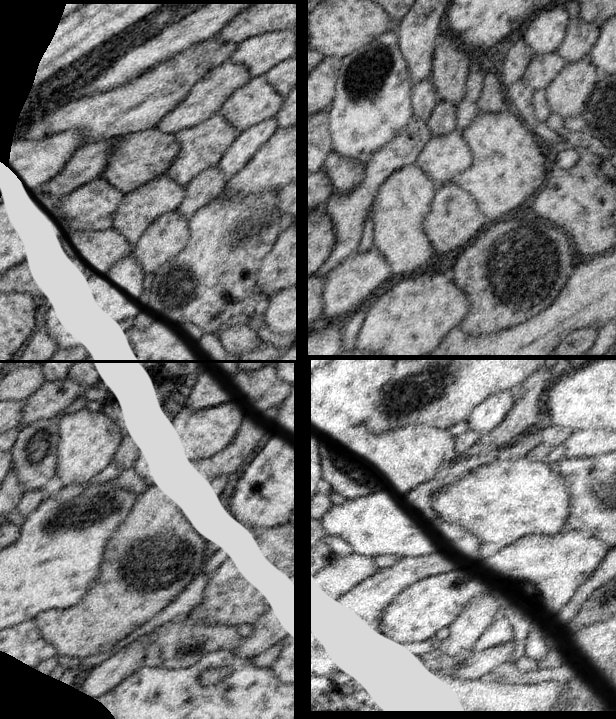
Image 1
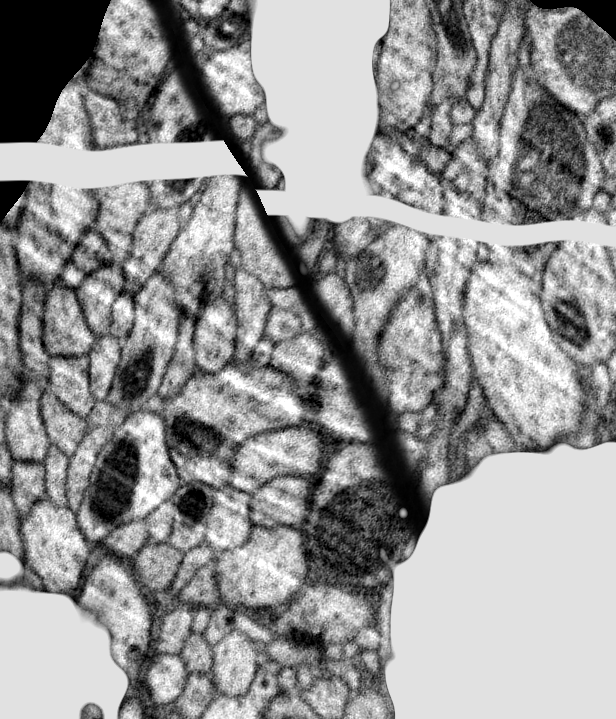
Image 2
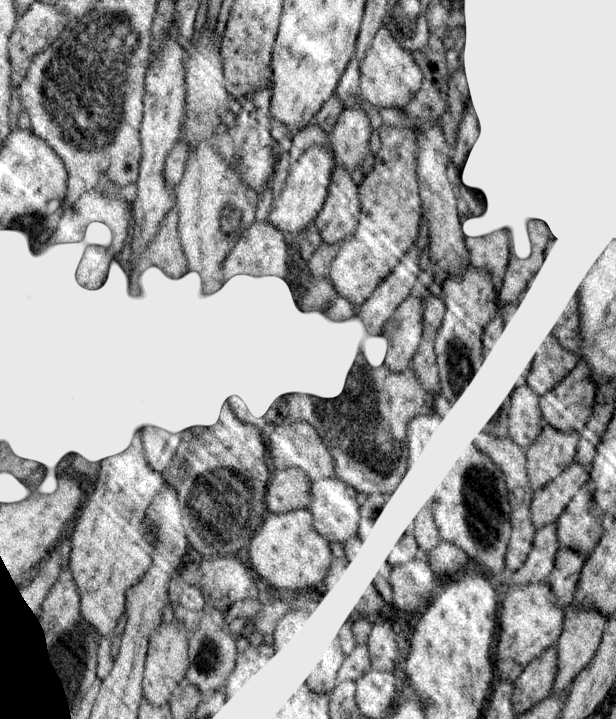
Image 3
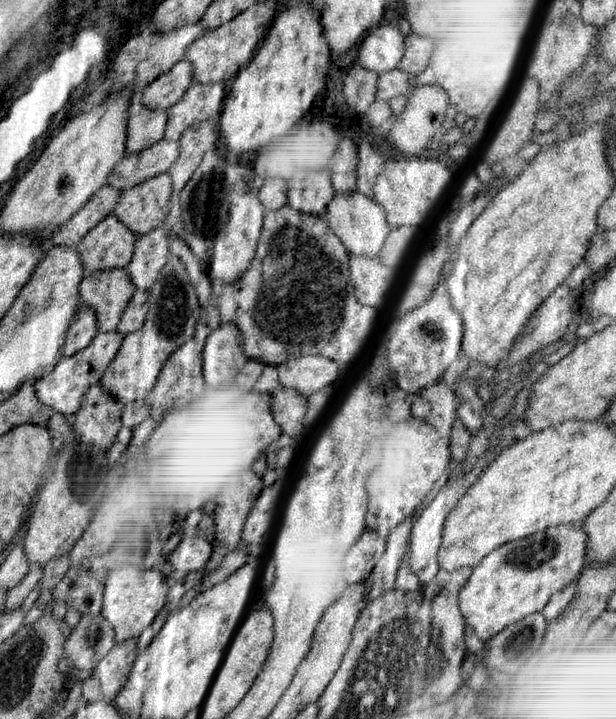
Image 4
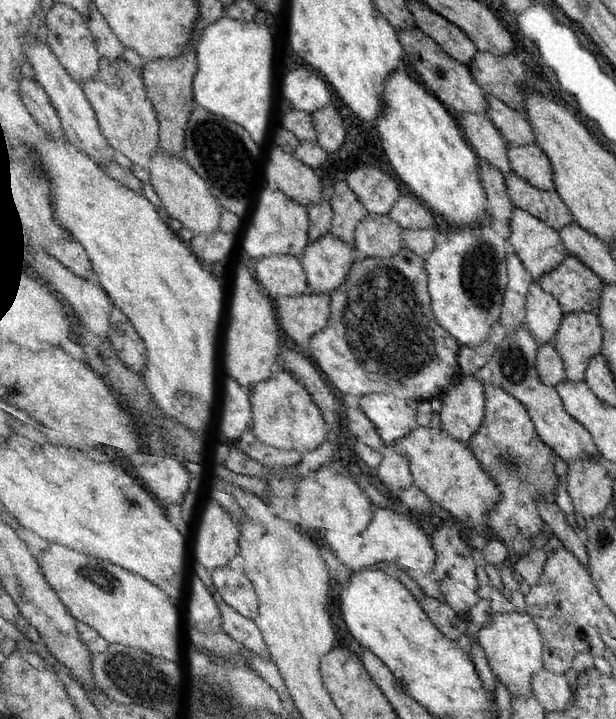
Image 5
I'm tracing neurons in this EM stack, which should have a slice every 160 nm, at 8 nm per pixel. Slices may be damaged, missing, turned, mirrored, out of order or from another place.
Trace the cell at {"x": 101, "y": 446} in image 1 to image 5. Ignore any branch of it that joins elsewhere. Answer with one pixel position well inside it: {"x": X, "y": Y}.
{"x": 512, "y": 644}

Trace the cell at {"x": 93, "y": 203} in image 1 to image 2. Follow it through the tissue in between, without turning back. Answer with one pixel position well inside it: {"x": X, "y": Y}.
{"x": 91, "y": 254}

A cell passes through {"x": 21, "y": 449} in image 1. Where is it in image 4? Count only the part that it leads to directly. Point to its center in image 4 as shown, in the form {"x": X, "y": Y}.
{"x": 91, "y": 640}

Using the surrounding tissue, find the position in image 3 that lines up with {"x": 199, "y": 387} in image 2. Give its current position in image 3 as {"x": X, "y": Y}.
{"x": 405, "y": 398}

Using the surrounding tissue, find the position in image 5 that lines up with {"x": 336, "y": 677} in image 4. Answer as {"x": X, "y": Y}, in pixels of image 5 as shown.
{"x": 271, "y": 709}

